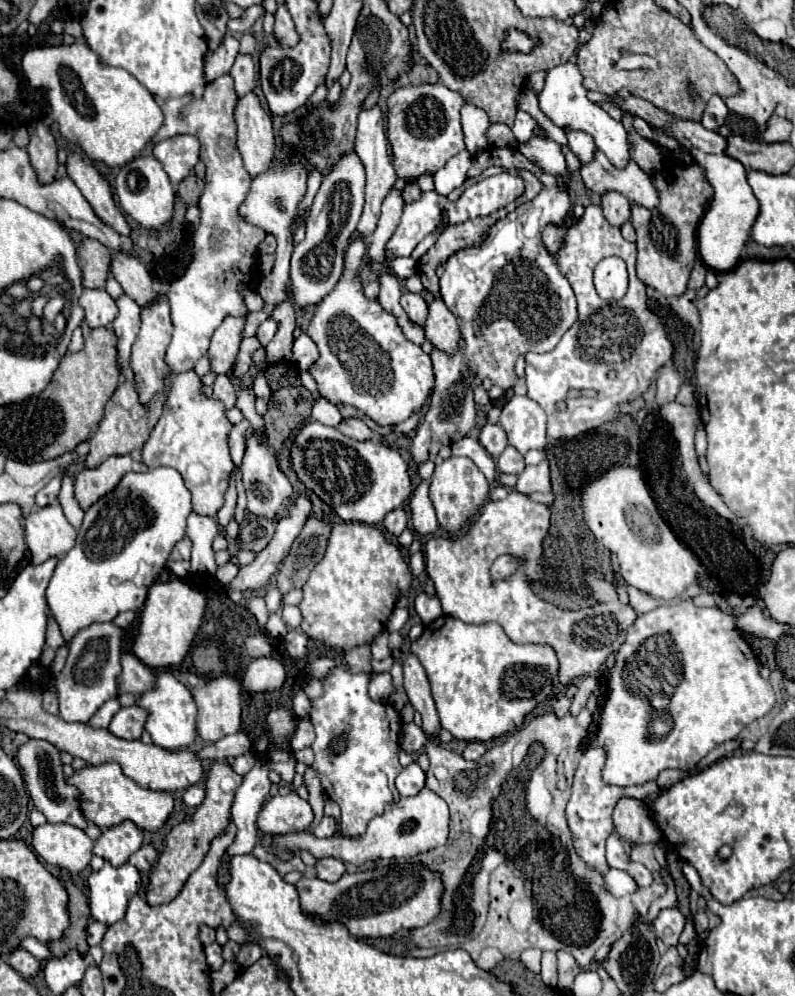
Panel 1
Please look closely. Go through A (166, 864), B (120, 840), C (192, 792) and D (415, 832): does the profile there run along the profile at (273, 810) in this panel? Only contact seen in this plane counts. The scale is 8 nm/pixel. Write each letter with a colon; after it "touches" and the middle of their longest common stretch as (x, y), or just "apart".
A: apart
B: apart
C: apart
D: touches (286, 832)

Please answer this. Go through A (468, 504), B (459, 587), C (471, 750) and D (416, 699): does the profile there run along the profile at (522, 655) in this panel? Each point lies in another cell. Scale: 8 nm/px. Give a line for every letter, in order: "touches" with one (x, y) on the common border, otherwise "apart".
A: apart
B: touches (509, 638)
C: touches (476, 741)
D: touches (429, 687)

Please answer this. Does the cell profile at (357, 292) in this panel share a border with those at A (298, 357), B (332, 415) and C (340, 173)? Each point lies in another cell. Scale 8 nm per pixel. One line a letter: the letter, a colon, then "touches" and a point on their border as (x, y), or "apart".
A: touches (317, 350)
B: touches (328, 400)
C: touches (341, 273)

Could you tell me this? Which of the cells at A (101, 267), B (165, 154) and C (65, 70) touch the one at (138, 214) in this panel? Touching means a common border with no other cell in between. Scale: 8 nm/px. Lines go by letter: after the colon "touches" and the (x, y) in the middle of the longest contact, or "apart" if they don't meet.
A: apart
B: touches (163, 169)
C: touches (130, 160)

